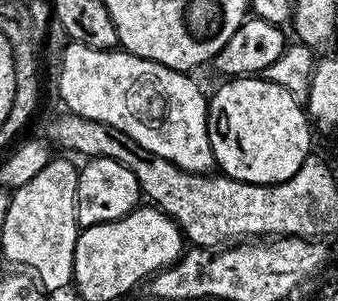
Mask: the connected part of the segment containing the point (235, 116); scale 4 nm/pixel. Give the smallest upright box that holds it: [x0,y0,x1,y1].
[208,75,314,185]

